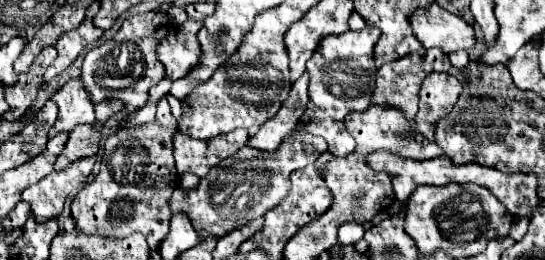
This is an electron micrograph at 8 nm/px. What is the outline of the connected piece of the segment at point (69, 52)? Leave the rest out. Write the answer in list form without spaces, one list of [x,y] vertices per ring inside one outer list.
[[[70,30],[70,32],[62,34],[60,40],[56,42],[56,50],[58,50],[56,68],[66,70],[78,58],[78,54],[84,50],[84,42],[82,42],[78,30]]]

